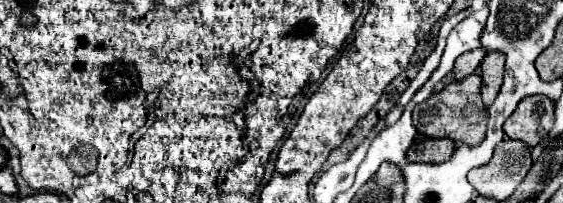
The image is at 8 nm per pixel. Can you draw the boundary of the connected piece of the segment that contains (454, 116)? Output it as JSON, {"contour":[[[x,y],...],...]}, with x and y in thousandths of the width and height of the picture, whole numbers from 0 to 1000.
{"contour":[[[837,365],[815,404],[794,414],[783,453],[741,512],[734,542],[734,601],[741,621],[741,650],[755,680],[798,680],[808,709],[826,719],[854,709],[865,640],[865,532],[854,502],[851,443],[854,443],[854,374]]]}

